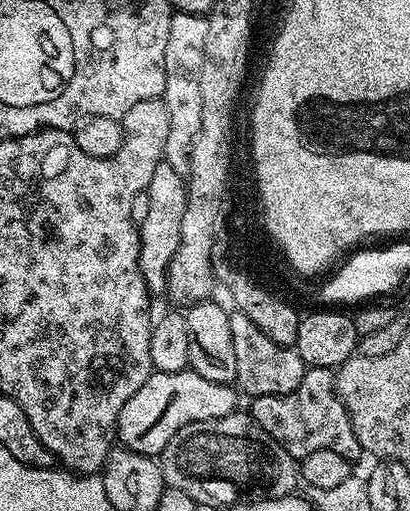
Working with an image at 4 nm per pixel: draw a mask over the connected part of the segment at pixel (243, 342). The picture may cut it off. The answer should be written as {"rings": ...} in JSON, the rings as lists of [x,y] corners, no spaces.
{"rings":[[[233,310],[230,314],[230,338],[234,341],[234,358],[238,364],[235,386],[248,397],[261,395],[285,395],[294,393],[298,385],[302,385],[302,377],[306,370],[306,364],[302,357],[292,347],[278,345],[278,341],[270,341],[246,313]]]}

